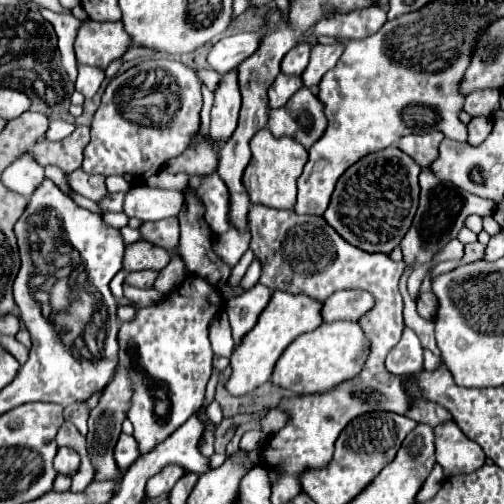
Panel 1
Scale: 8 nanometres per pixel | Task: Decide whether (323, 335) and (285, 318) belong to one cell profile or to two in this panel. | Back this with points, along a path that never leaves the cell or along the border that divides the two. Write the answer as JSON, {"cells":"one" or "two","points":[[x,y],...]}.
{"cells":"two","points":[[271,380],[274,366],[282,352],[298,336],[315,330],[323,323]]}

